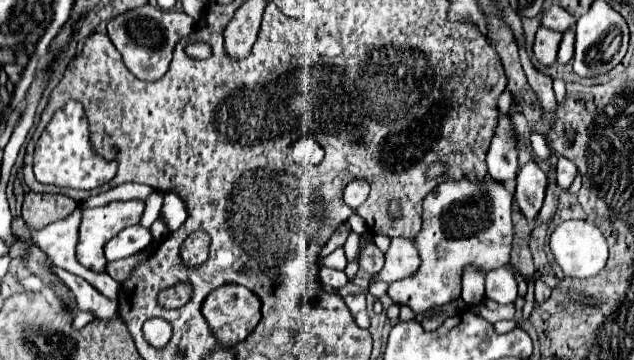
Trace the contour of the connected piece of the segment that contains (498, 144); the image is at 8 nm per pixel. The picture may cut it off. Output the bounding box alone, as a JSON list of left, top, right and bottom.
[487,110,523,182]

